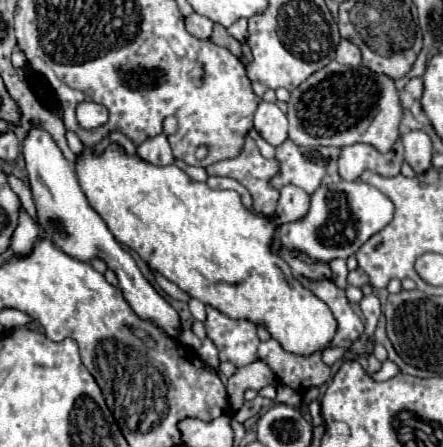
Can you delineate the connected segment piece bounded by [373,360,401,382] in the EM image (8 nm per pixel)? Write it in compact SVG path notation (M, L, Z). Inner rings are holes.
M385 360L385 362L383 362L383 368L381 368L377 374L373 374L373 378L381 382L381 380L389 380L389 378L393 378L393 376L397 376L397 374L401 374L401 368L399 368L395 362Z

